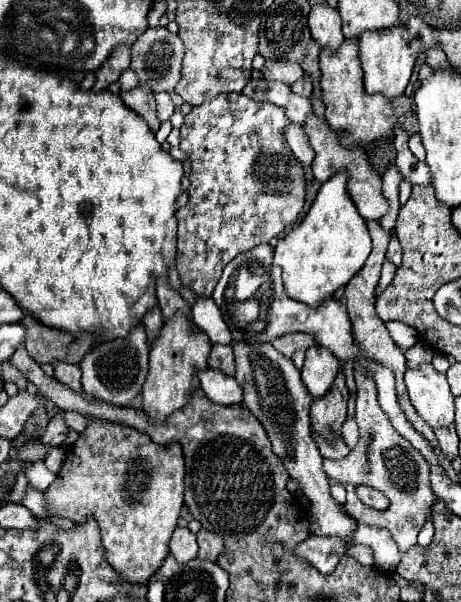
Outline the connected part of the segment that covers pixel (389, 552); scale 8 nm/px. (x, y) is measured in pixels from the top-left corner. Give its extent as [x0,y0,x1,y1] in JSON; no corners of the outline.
[353,524,399,572]

